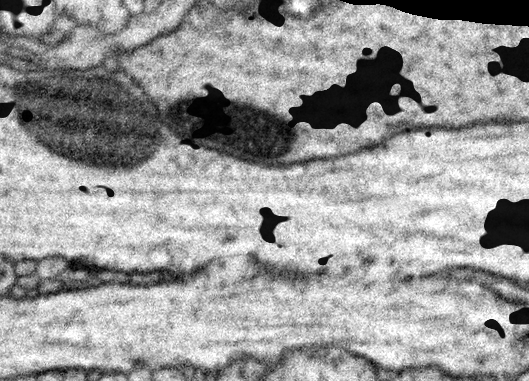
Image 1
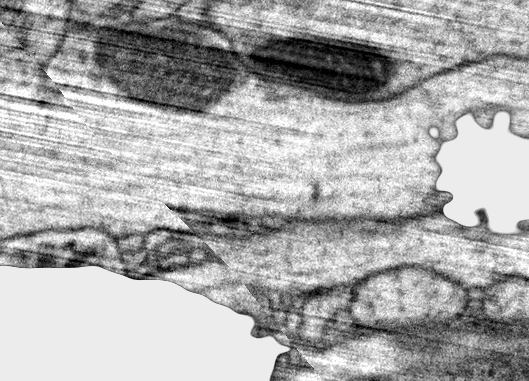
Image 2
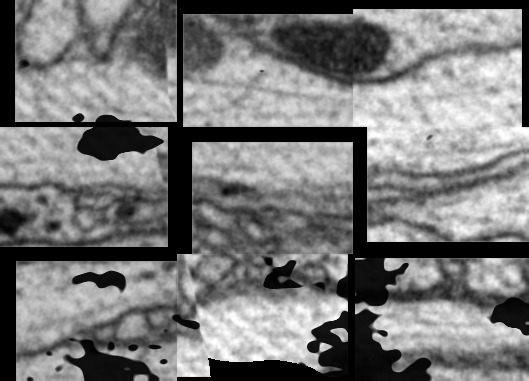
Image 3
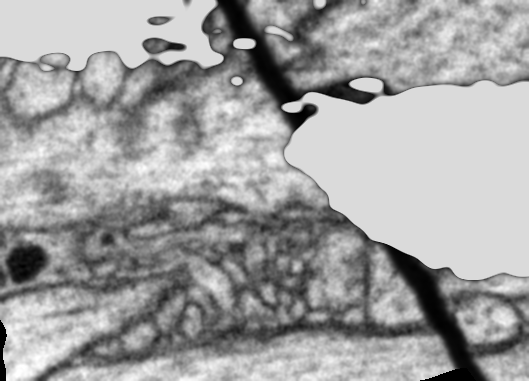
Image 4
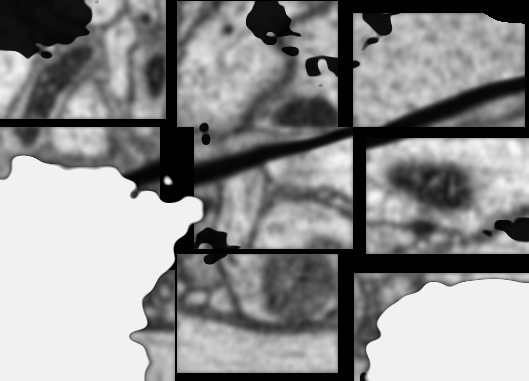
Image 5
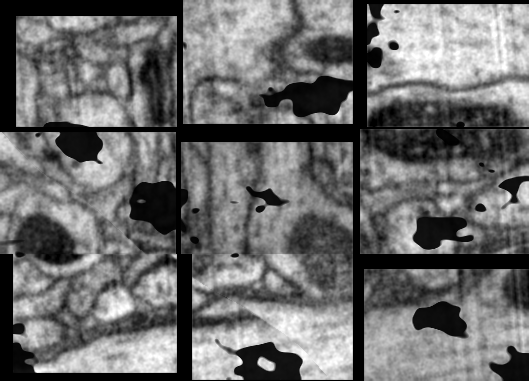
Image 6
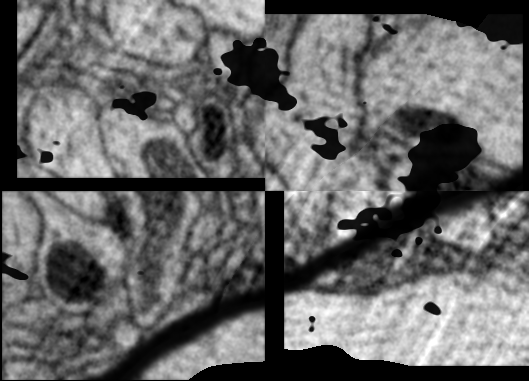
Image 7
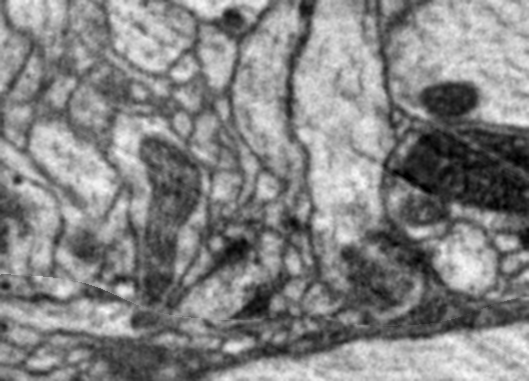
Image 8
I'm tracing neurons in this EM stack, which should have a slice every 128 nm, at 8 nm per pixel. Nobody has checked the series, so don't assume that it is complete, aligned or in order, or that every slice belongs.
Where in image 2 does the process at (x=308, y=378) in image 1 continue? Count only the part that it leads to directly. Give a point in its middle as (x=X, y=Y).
(x=405, y=299)

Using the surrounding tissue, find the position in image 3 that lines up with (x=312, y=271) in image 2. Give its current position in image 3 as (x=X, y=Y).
(x=307, y=252)

